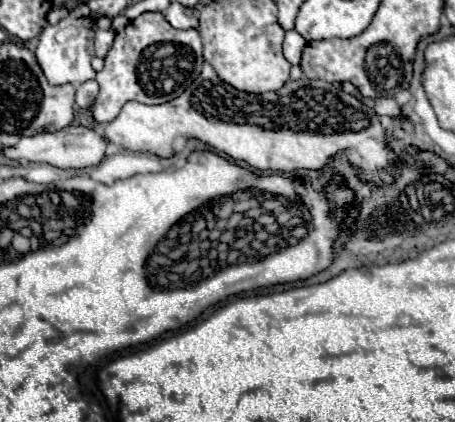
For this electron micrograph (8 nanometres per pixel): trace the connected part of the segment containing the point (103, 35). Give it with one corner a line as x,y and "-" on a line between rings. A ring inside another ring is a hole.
101,29
95,33
95,55
99,59
103,59
109,51
109,47
113,45
113,39
115,39
115,33
111,29

